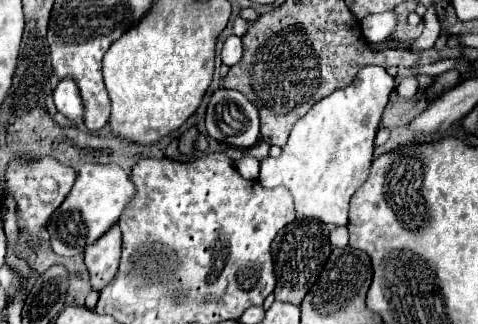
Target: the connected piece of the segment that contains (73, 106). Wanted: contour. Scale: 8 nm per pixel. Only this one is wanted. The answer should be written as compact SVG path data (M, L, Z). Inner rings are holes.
M73 78L59 80L57 88L53 90L53 100L61 114L71 118L75 124L79 124L79 120L83 118L83 102L79 96L77 82Z

